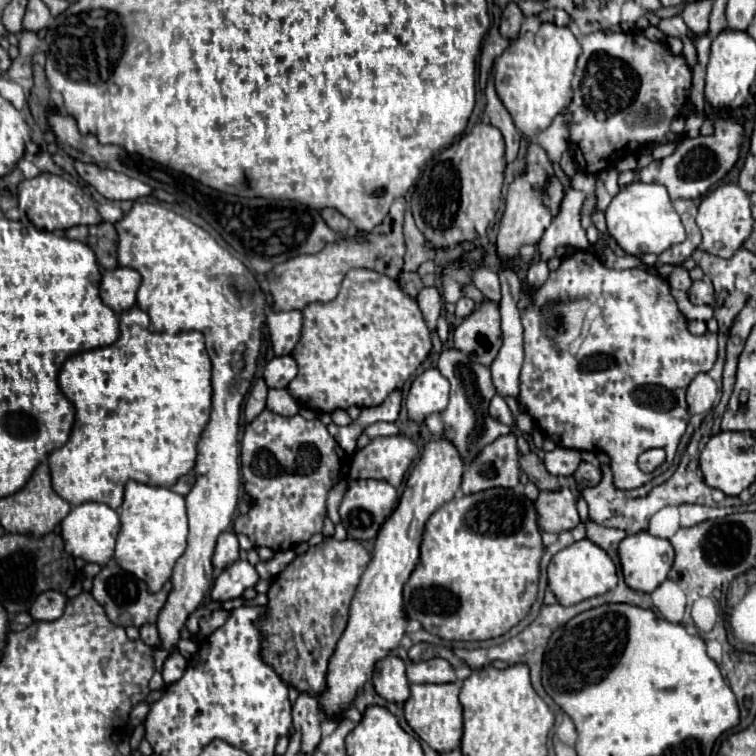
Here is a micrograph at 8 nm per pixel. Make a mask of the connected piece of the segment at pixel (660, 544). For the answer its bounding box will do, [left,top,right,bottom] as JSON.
[618,530,674,592]

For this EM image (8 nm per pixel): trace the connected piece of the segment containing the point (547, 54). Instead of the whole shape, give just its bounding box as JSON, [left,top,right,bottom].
[494,24,580,138]

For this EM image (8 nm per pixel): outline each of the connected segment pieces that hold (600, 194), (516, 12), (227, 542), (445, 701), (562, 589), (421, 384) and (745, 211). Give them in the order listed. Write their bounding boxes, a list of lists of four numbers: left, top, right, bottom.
[[594,178,612,210],[500,2,524,40],[212,530,238,570],[404,684,462,752],[548,538,618,606],[406,368,448,422],[698,184,752,258]]

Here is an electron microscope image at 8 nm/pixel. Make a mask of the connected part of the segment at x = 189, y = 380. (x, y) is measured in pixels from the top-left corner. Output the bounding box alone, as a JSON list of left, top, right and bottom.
[48,306,212,508]

